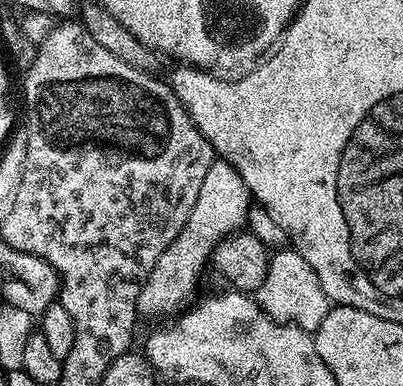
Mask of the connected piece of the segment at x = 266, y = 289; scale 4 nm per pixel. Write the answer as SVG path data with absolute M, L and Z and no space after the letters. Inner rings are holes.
M285 246L271 253L268 262L266 282L255 292L260 309L267 316L281 322L296 324L302 331L314 334L318 326L322 326L322 318L326 318L330 301L326 290L318 282L318 274L314 274L314 266L302 258L302 254L291 246Z

